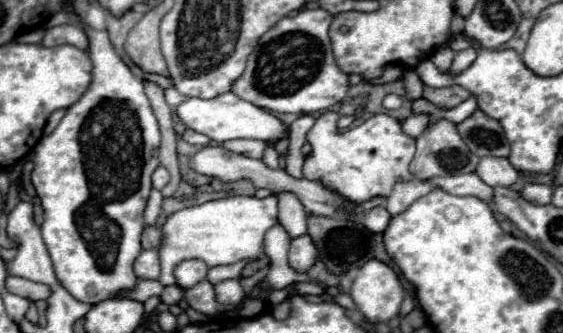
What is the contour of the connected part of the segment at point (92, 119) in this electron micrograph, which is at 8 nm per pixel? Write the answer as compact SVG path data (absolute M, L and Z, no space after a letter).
M82 23L88 35L88 57L92 61L92 83L82 99L66 109L60 125L34 147L32 183L44 207L42 239L48 247L58 283L82 303L100 303L120 287L132 287L136 275L132 265L142 251L140 235L144 231L144 209L152 189L152 173L158 163L160 131L156 117L144 93L144 81L132 75L130 67L114 51L108 33Z

